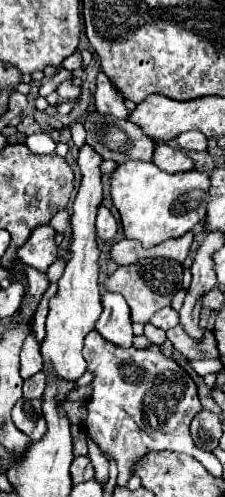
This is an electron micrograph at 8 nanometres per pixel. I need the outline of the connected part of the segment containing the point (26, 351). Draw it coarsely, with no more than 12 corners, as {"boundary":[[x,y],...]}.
{"boundary":[[31,331],[21,349],[23,379],[33,377],[41,369],[37,357],[37,341]]}

